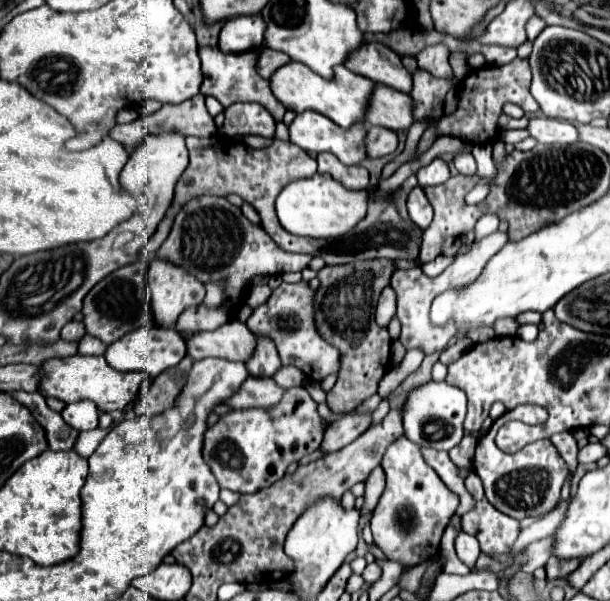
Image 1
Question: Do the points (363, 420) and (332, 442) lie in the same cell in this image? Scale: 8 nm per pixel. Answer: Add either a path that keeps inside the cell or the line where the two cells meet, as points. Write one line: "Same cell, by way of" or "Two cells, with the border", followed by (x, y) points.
Same cell, by way of (359, 419)

